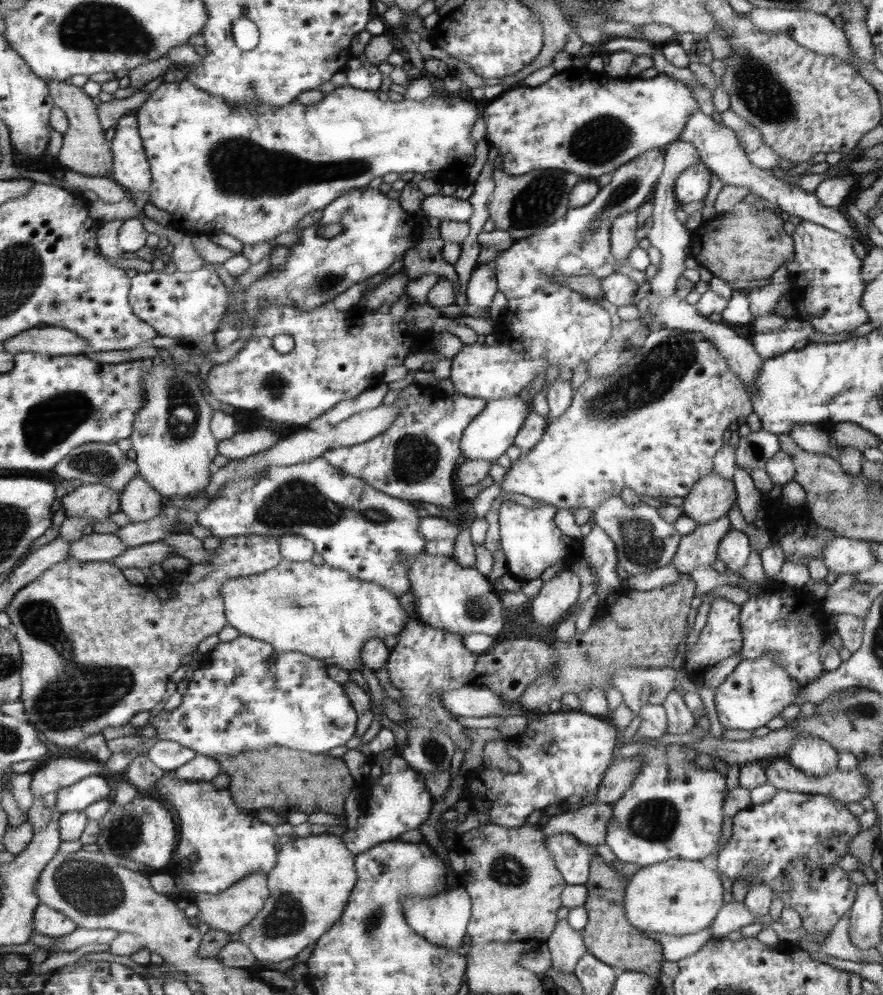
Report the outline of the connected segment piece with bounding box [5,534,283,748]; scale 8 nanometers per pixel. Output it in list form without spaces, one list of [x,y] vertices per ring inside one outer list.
[[[250,534],[246,536],[236,536],[224,538],[222,543],[214,549],[209,550],[210,557],[200,564],[210,565],[212,572],[204,579],[199,580],[196,584],[184,583],[181,579],[177,584],[166,584],[168,600],[158,600],[156,594],[148,588],[148,586],[134,586],[134,584],[123,576],[120,569],[111,562],[78,562],[74,560],[64,560],[54,567],[46,570],[42,576],[30,582],[28,586],[24,586],[14,600],[6,606],[5,613],[12,622],[10,630],[16,634],[17,641],[20,642],[21,660],[24,665],[21,667],[22,692],[21,699],[24,703],[24,711],[30,724],[34,724],[44,738],[62,746],[62,748],[76,748],[85,742],[87,736],[93,735],[95,732],[102,733],[104,728],[116,728],[120,724],[128,724],[138,712],[149,711],[166,696],[166,684],[168,684],[168,676],[172,676],[178,668],[180,668],[180,660],[182,656],[190,654],[206,636],[218,635],[222,626],[226,626],[226,615],[224,611],[224,601],[222,599],[222,584],[228,579],[246,578],[246,576],[254,576],[262,574],[262,572],[270,571],[278,566],[283,560],[281,553],[281,545],[278,537],[268,535]]]

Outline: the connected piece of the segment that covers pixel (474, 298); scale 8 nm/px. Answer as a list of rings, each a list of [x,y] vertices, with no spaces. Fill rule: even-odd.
[[[477,265],[471,272],[471,277],[467,285],[466,296],[468,304],[474,306],[485,307],[488,312],[488,306],[493,301],[494,295],[498,292],[497,278],[492,267],[488,265]]]

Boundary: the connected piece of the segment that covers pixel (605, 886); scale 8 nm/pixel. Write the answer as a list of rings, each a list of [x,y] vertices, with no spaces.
[[[601,857],[592,861],[592,868],[585,887],[587,899],[584,904],[589,916],[586,926],[582,930],[586,948],[598,960],[613,965],[618,971],[636,971],[659,978],[661,962],[664,960],[664,948],[661,941],[654,940],[637,928],[625,915],[625,888],[629,886],[626,875],[620,873]]]

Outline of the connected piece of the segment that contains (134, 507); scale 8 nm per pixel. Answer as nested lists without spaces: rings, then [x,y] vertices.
[[[139,473],[126,483],[121,490],[121,510],[126,513],[131,522],[153,519],[161,511],[164,497],[146,482]]]

